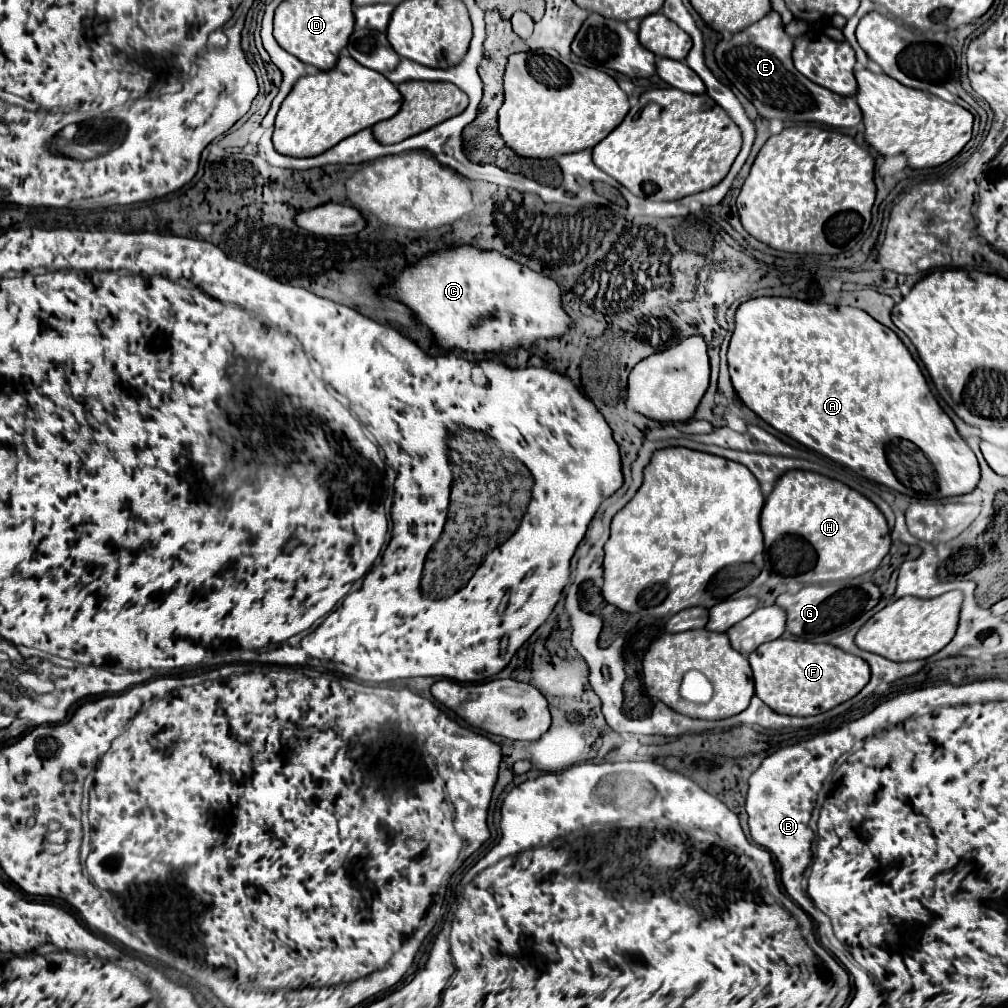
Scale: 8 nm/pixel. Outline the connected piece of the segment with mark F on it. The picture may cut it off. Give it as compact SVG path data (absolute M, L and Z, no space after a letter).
M801 638L763 643L749 655L749 663L753 669L755 695L781 715L819 715L855 697L869 681L869 665L861 657L829 643L809 643Z

